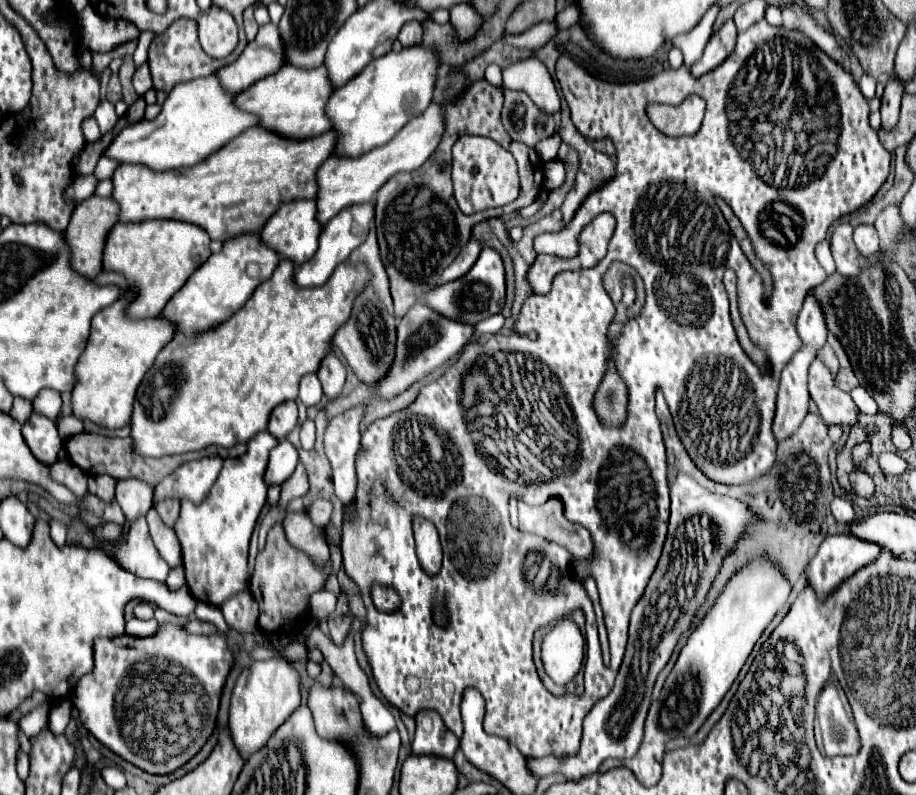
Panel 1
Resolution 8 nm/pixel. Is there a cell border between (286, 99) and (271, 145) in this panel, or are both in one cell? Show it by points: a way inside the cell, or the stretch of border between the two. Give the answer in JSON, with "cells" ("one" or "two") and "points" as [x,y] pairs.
{"cells":"two","points":[[257,125],[260,128],[273,132],[275,135],[289,138],[290,140],[309,140],[331,131]]}

